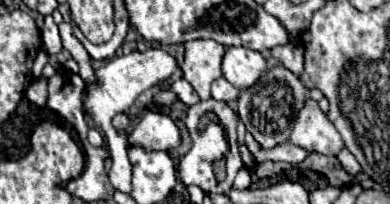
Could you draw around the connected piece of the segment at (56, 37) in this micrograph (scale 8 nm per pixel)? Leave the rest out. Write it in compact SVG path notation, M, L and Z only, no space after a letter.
M44 16L44 24L41 29L42 49L48 54L58 54L62 50L62 41L58 26L52 16Z

